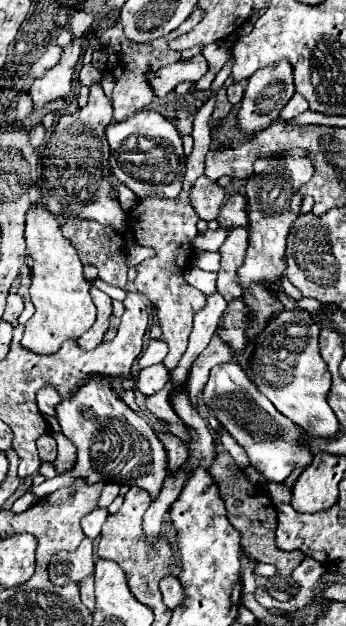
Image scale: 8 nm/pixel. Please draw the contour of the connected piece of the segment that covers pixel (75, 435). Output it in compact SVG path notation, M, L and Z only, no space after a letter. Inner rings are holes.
M104 378L104 384L98 380L86 380L68 400L60 402L56 418L62 434L74 442L78 460L68 474L44 480L38 486L30 486L28 492L32 492L36 500L52 494L60 486L72 486L76 478L84 478L88 484L112 482L120 486L138 486L146 490L152 500L156 500L164 484L164 446L148 422L116 396L108 378Z

